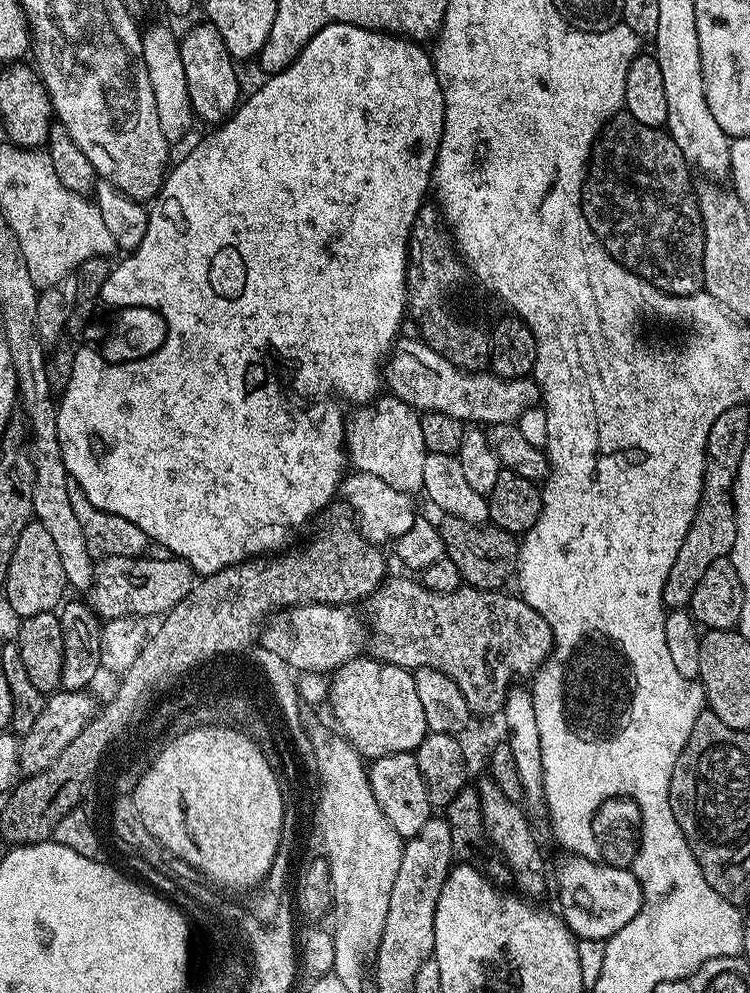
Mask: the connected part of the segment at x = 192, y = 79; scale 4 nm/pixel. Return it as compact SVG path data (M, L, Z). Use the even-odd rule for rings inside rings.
M203 23L196 25L185 36L182 36L177 48L179 57L182 58L184 76L187 78L187 92L190 94L192 108L198 109L199 119L201 116L206 122L210 120L220 122L237 107L241 96L234 88L238 87L240 82L237 72L234 71L235 61L226 50L221 34L212 23ZM200 88L216 88L216 104L204 104L200 108Z

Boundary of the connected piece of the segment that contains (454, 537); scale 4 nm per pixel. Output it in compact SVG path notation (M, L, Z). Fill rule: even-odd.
M444 516L441 521L438 527L444 555L454 562L454 566L458 566L460 579L467 587L500 590L508 579L513 579L518 559L518 540L513 533L495 526L481 527L479 524L462 522L462 518L453 516Z

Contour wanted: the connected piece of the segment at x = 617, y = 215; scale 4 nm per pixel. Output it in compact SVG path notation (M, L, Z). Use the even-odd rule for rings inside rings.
M621 110L605 123L592 149L580 203L604 249L649 286L669 296L695 296L704 287L704 223L694 188L692 192L691 174L688 161L664 128L642 126L627 110Z

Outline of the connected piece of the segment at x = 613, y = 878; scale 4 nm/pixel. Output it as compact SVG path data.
M575 854L569 855L568 858L569 860L561 862L560 873L557 874L556 880L554 876L554 888L556 884L557 890L560 891L559 915L573 936L582 940L607 942L614 934L618 934L618 930L622 930L622 926L626 926L626 922L630 922L630 918L634 918L634 914L638 914L642 897L636 873L627 868L615 868L600 860L588 860Z

